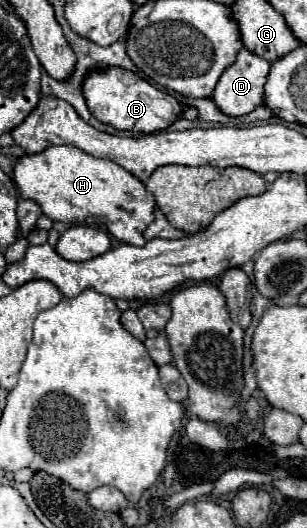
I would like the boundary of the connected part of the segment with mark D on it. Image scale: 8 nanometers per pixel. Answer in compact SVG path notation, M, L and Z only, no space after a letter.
M241 49L237 61L225 69L215 91L215 105L229 117L241 117L263 103L263 87L269 73L269 61Z

